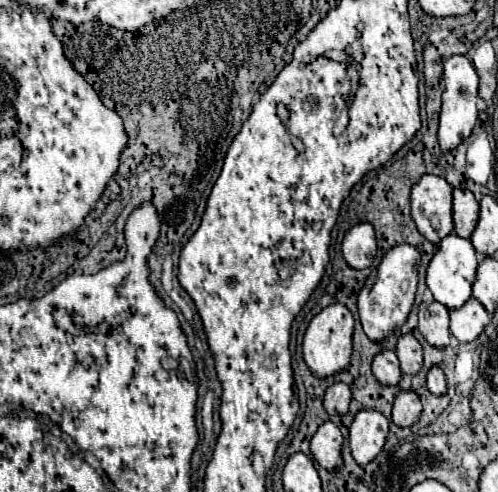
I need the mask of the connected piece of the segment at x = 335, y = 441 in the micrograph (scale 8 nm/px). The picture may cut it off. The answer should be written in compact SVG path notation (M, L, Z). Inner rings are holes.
M327 421L313 435L311 453L323 469L333 473L333 471L341 469L341 445L343 445L343 435L341 435L339 427L335 423Z

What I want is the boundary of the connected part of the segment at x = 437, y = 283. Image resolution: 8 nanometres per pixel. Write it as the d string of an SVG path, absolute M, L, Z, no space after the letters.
M447 235L437 247L439 249L427 269L427 287L433 293L437 303L445 305L447 309L459 309L471 297L471 289L475 283L475 271L479 265L477 253L473 251L473 245L469 243L469 239L461 239L459 235Z

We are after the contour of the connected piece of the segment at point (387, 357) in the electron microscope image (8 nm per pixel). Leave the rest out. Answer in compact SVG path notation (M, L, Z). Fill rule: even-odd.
M381 351L373 359L373 375L381 385L397 385L401 381L401 367L395 351Z

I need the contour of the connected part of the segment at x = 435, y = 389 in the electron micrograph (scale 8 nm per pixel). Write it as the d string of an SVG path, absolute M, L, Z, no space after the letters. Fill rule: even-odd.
M431 367L429 375L427 375L427 387L433 395L445 395L447 393L447 381L445 381L445 375L439 367Z

